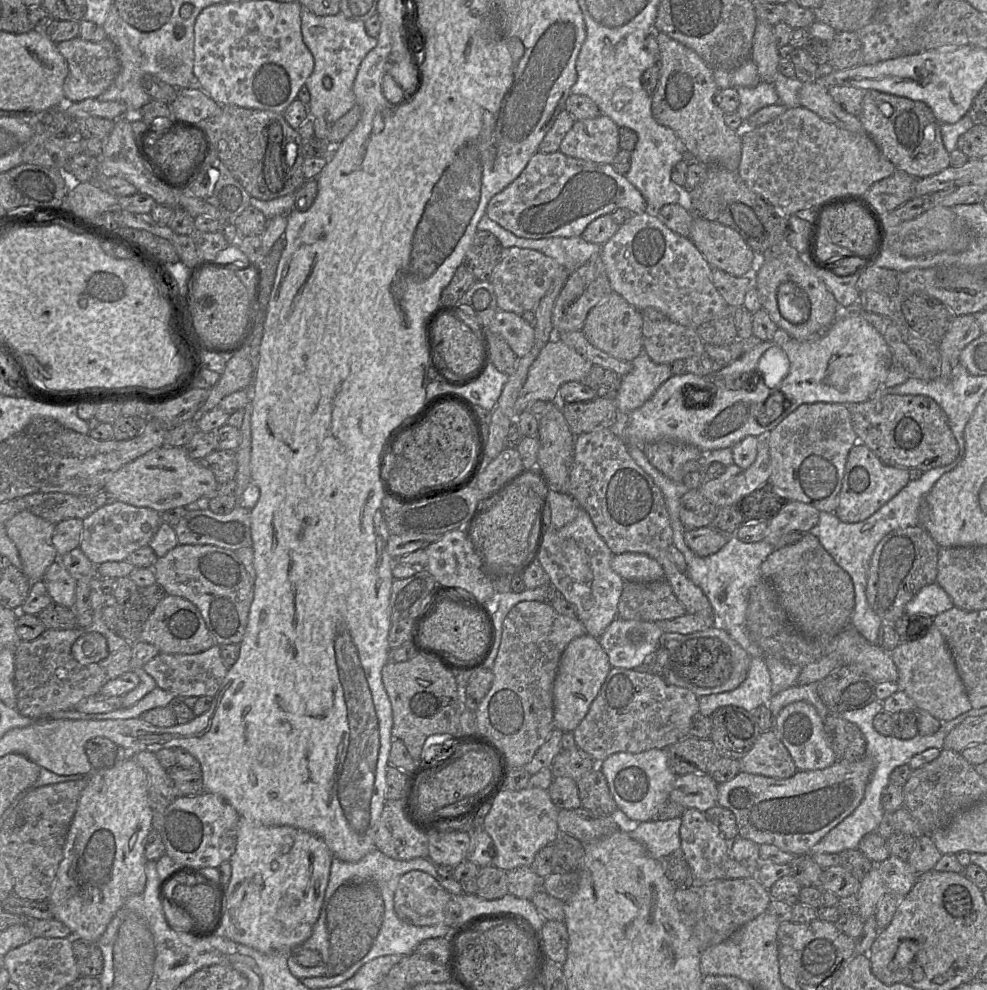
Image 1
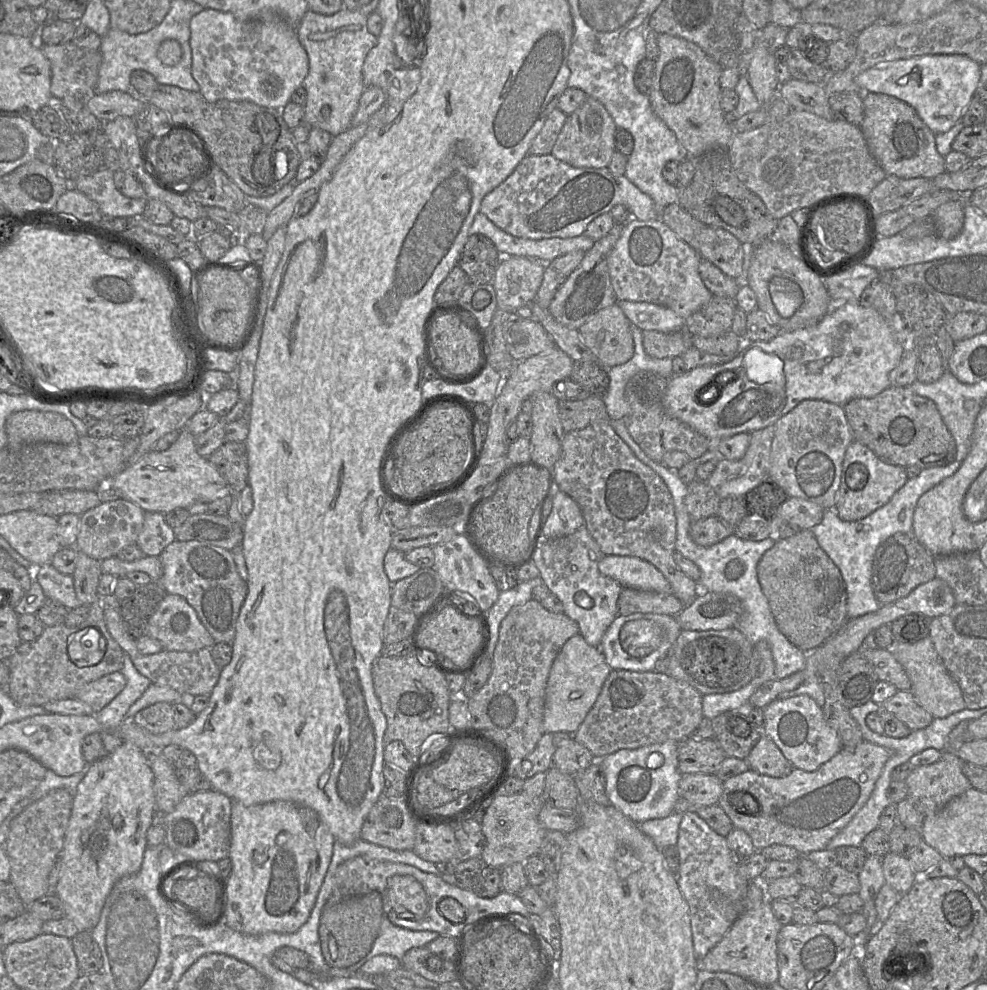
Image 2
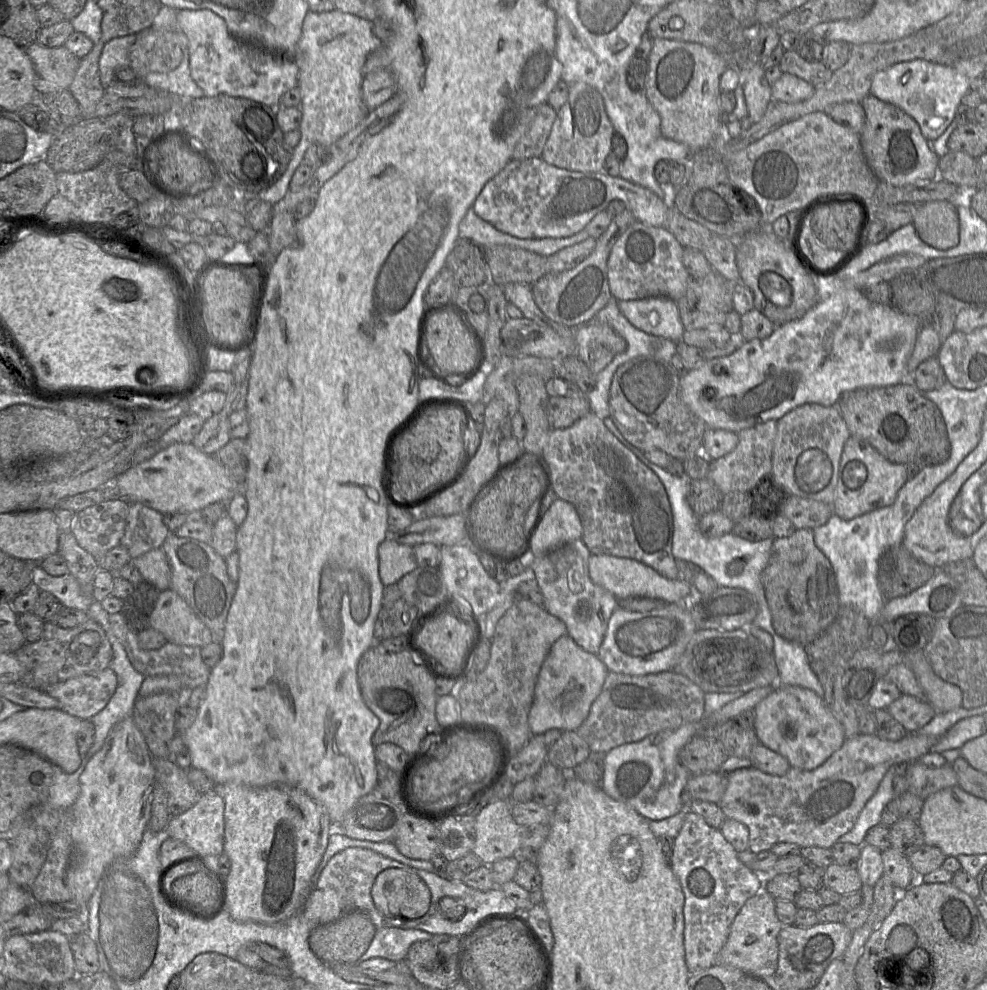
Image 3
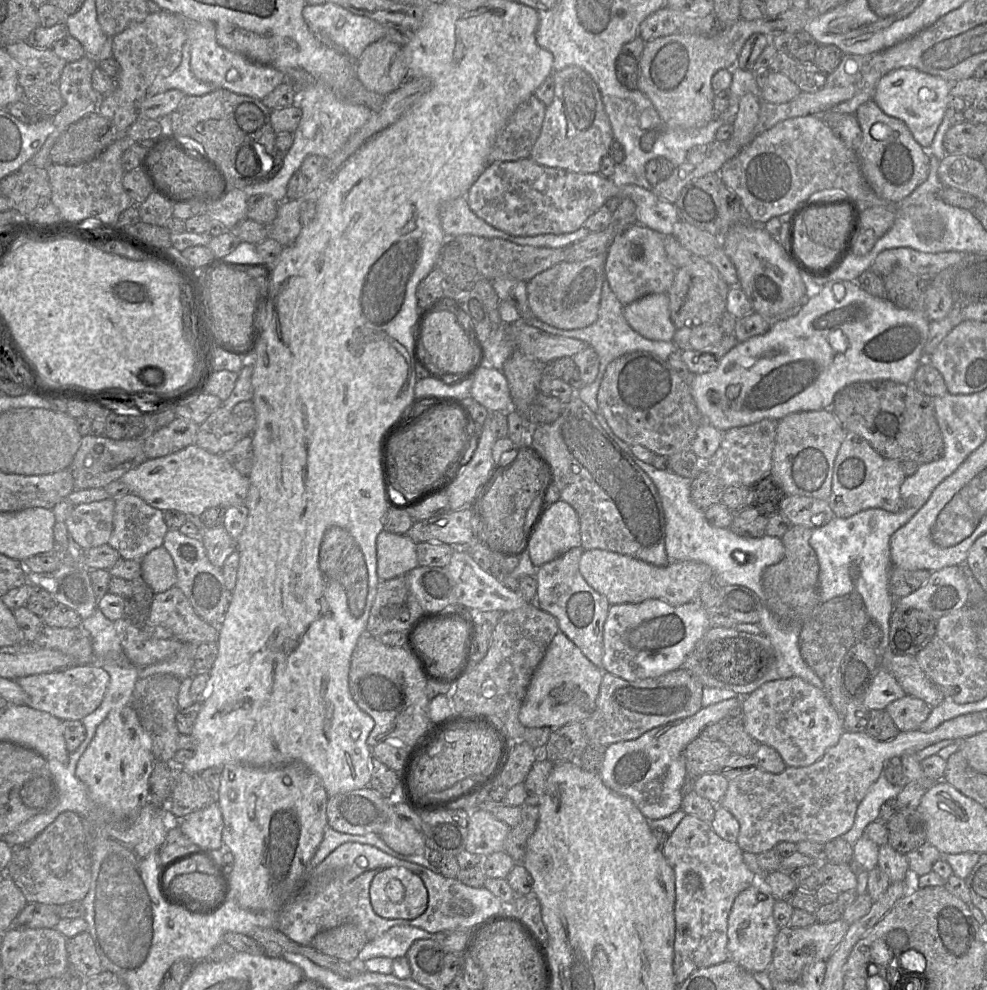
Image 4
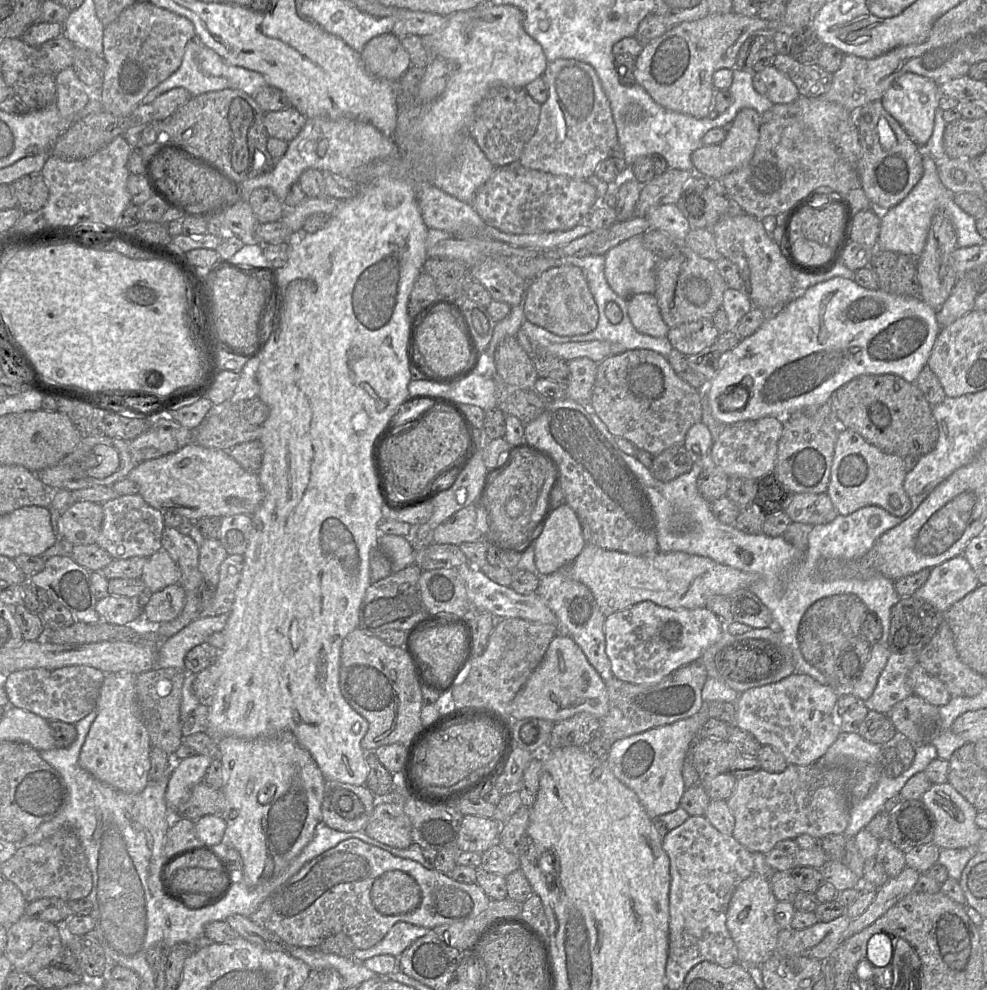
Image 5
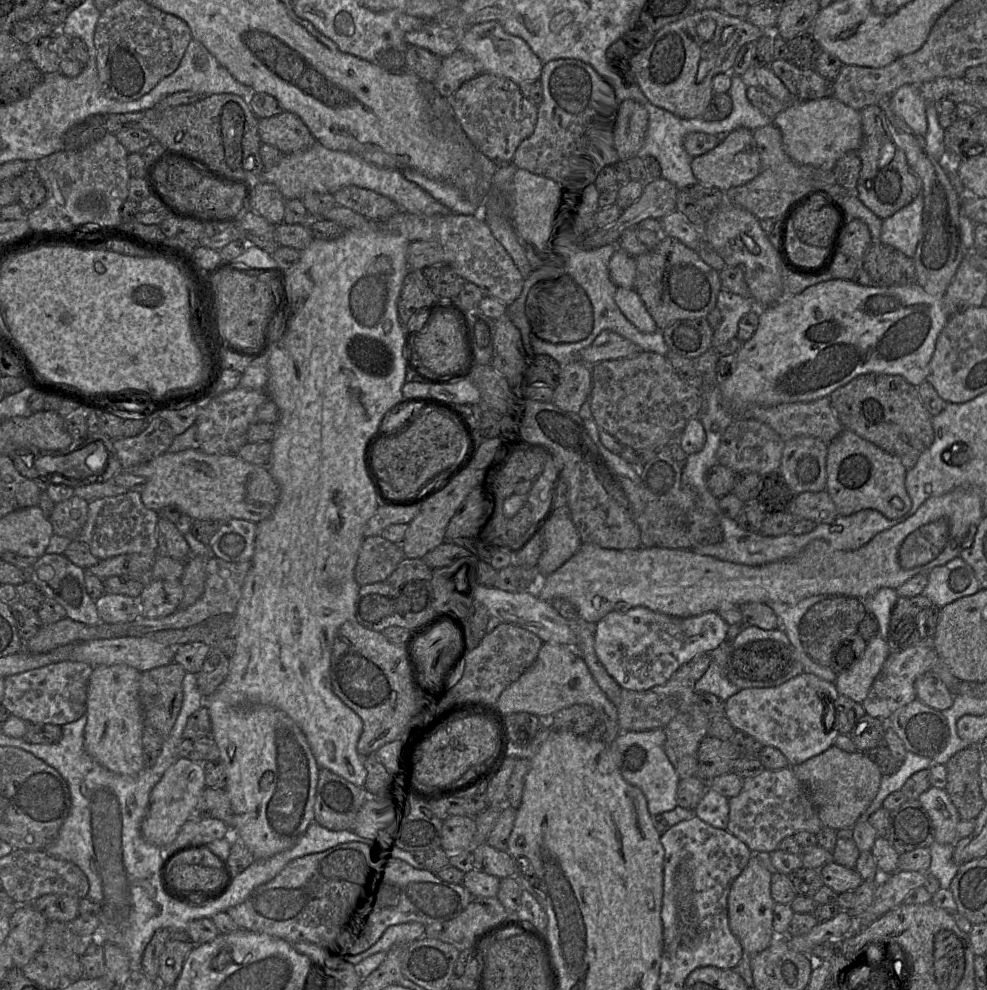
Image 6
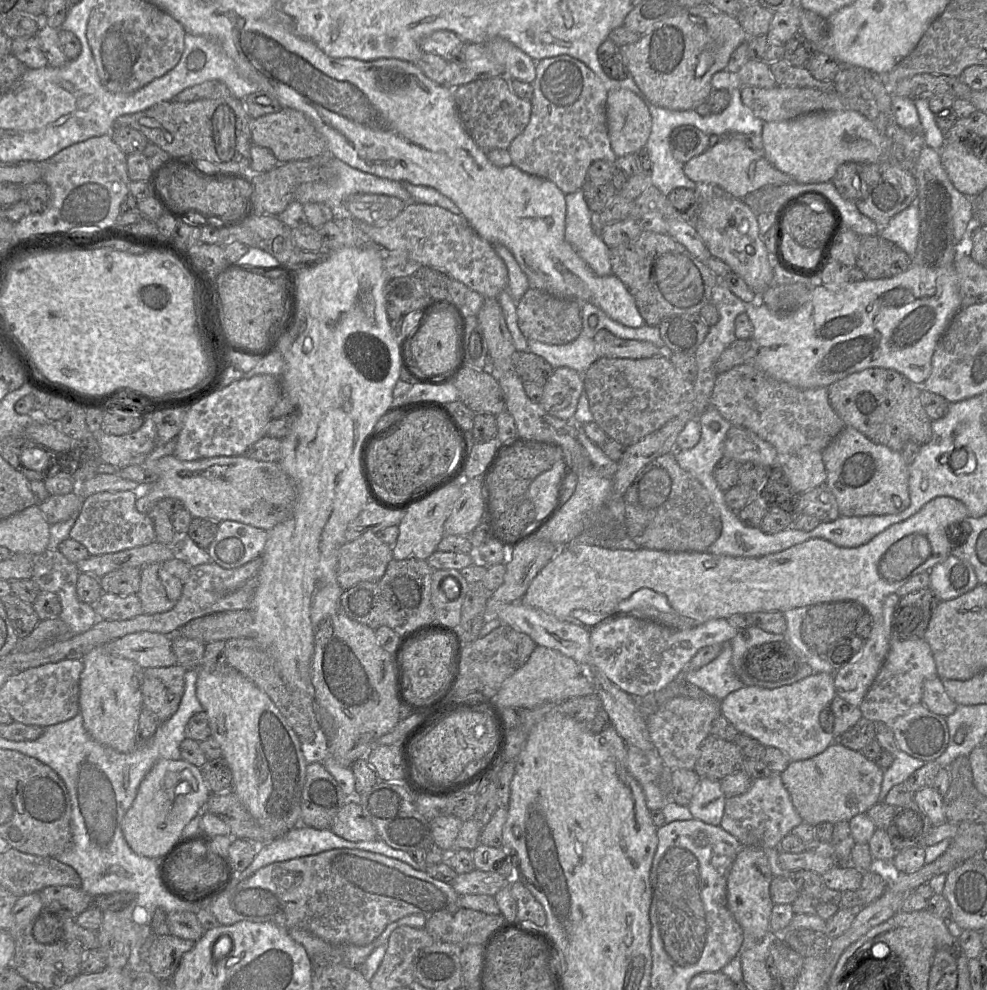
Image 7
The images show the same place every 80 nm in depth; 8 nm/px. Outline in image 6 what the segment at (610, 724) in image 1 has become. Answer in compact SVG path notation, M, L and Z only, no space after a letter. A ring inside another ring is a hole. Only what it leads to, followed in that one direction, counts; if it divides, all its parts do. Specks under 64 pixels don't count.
M710 653L699 654L689 662L680 666L662 685L657 685L643 691L633 691L622 688L619 704L615 705L620 733L664 728L673 717L693 704L695 683L707 671L710 662Z

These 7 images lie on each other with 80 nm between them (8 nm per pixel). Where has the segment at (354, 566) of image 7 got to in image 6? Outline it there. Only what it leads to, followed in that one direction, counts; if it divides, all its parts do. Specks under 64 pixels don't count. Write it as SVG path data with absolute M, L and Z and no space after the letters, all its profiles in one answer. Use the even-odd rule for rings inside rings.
M380 535L366 537L358 553L355 580L360 586L383 581L404 558L401 544L390 542Z

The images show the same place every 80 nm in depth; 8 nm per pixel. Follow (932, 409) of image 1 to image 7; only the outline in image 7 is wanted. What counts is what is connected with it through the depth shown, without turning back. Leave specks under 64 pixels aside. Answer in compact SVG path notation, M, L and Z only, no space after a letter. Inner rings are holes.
M867 368L855 372L829 385L827 391L829 402L845 427L855 428L875 443L901 451L908 442L913 441L923 445L932 437L932 420L921 403L921 386L915 385L893 369Z

